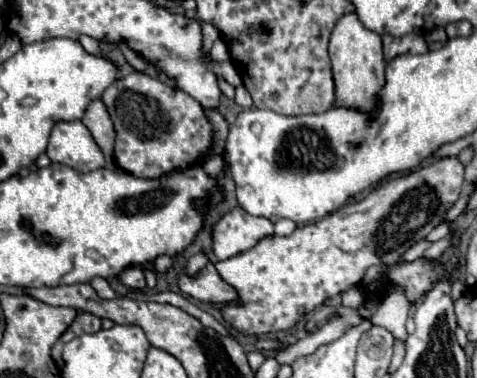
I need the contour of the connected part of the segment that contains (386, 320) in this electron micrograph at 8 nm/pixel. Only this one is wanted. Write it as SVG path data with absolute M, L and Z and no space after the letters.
M392 284L384 294L384 302L378 312L370 318L376 326L384 326L398 340L406 340L406 320L410 316L410 300L400 284Z

